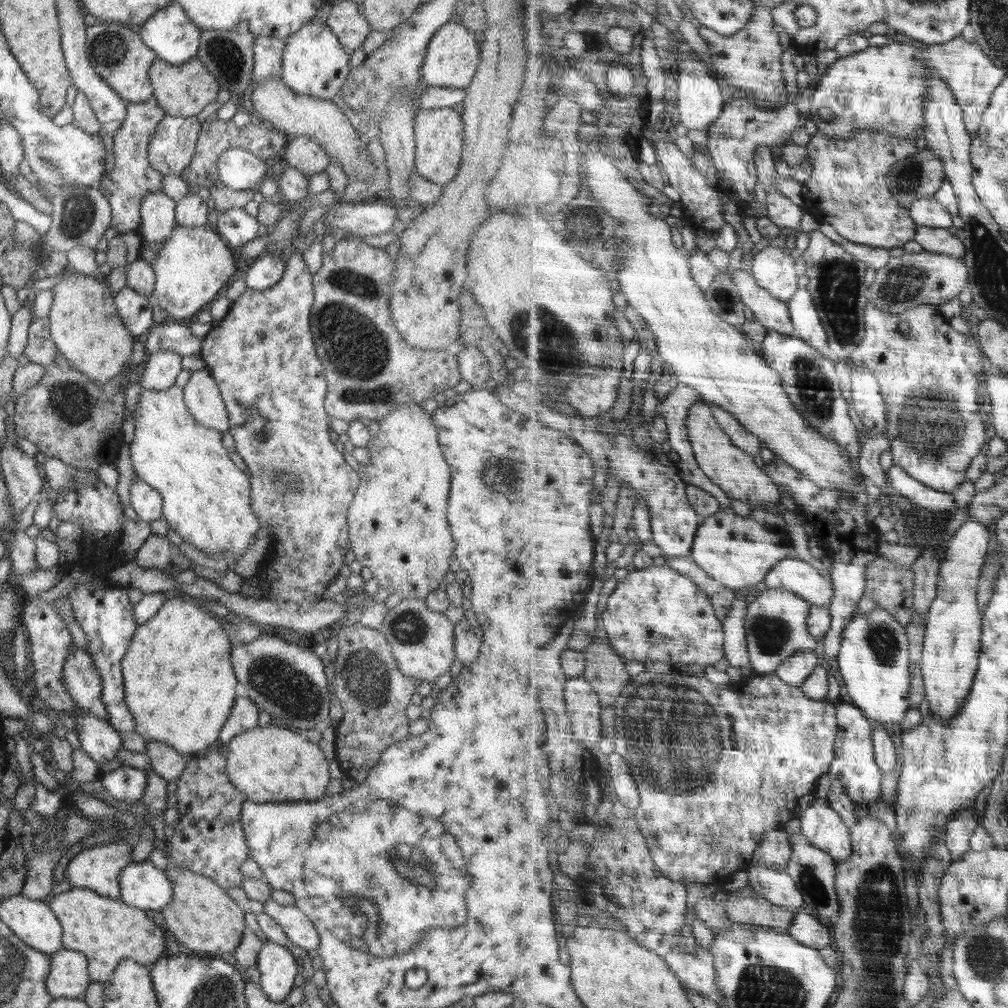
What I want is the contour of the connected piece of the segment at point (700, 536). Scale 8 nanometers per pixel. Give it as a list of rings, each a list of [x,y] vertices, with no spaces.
[[[720,509],[703,520],[696,536],[692,557],[712,578],[732,589],[747,588],[765,582],[774,566],[796,556],[792,545],[781,543],[780,534],[752,518],[738,516],[733,509]]]

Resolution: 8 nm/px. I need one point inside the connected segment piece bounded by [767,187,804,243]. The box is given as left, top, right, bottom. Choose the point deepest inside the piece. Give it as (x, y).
(785, 212)

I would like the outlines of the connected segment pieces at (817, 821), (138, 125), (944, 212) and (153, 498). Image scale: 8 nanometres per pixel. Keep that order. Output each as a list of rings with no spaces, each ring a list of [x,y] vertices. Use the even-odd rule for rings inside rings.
[[[818,798],[800,819],[810,842],[832,855],[836,864],[852,857],[853,830],[831,803]]]
[[[154,97],[146,103],[130,103],[127,105],[127,115],[122,126],[114,132],[113,153],[115,166],[101,178],[99,191],[108,199],[111,206],[112,222],[110,226],[119,234],[134,231],[140,226],[140,208],[146,192],[163,192],[163,174],[154,170],[146,154],[150,140],[158,124],[164,120],[166,112],[160,108]]]
[[[936,196],[915,200],[911,212],[918,227],[954,229],[954,215]]]
[[[133,480],[130,488],[130,503],[140,521],[151,523],[163,518],[162,496],[142,480]]]

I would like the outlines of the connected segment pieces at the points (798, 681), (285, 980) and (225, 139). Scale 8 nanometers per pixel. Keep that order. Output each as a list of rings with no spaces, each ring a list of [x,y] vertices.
[[[802,651],[782,663],[782,666],[775,672],[788,684],[801,687],[822,664],[818,654],[814,651]]]
[[[268,940],[263,944],[256,964],[260,971],[259,988],[270,1002],[284,1002],[295,988],[301,963],[284,946]]]
[[[230,119],[203,120],[192,162],[186,166],[180,175],[188,186],[192,186],[195,189],[198,189],[199,186],[206,188],[210,192],[210,196],[212,196],[212,200],[215,202],[216,212],[219,214],[228,210],[228,208],[244,208],[250,200],[259,198],[258,193],[253,188],[232,189],[220,180],[217,169],[220,154],[228,150],[228,148],[240,148],[248,150],[258,157],[271,157],[274,159],[278,153],[284,150],[285,146],[286,138],[284,134],[262,122],[256,121],[248,126],[244,126],[244,128],[238,128]]]

